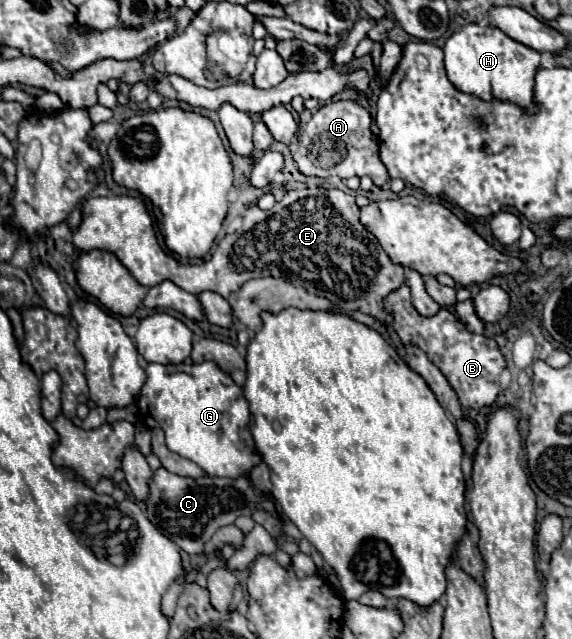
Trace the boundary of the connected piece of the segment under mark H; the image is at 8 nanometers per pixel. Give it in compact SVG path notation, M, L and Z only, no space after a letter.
M468 24L464 30L454 32L444 46L444 62L448 80L466 94L484 102L502 100L520 106L526 114L538 114L540 106L534 98L536 70L540 68L540 54L510 36L500 28Z

